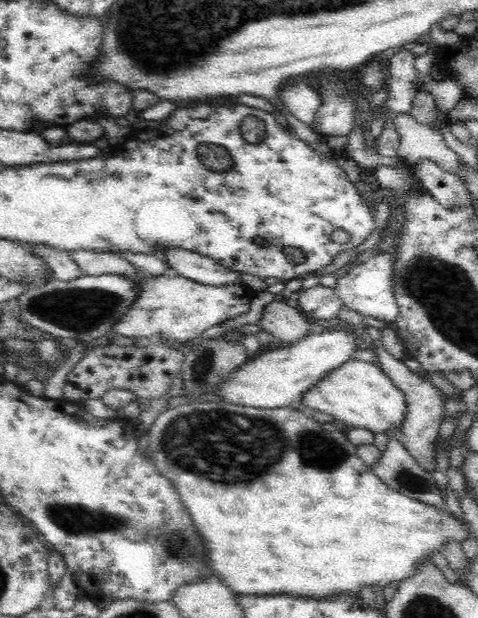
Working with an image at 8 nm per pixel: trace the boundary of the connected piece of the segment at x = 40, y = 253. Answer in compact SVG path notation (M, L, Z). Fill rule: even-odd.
M30 243L27 247L29 250L33 247L32 255L46 262L53 271L53 277L58 281L72 281L82 277L80 266L70 258L68 251L41 243Z

